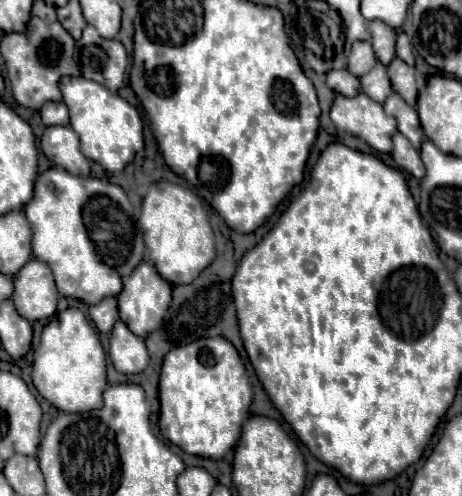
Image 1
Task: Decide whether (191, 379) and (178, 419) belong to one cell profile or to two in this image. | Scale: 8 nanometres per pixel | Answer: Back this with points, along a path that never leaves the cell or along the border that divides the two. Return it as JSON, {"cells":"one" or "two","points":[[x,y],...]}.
{"cells":"one","points":[[194,415],[183,421]]}

